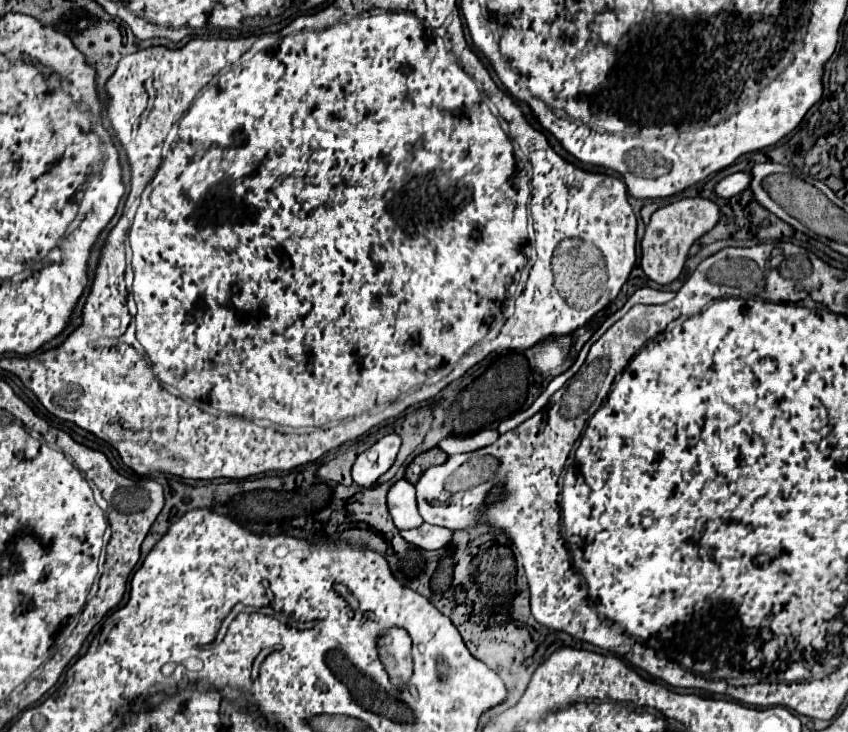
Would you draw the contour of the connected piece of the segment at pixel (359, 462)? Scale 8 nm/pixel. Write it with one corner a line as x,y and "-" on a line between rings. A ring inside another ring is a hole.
389,434
389,436
383,436
379,442
375,442
369,450
359,454
351,470
353,482
367,488
373,486
375,480
383,472
387,472
395,462
399,446
401,446
399,434

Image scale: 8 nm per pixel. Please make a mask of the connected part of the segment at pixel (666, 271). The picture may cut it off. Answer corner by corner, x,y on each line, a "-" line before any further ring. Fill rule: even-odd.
681,198
655,210
641,240
641,270
645,276
661,286
675,282
683,272
691,244
707,234
719,222
719,216
719,206
705,198

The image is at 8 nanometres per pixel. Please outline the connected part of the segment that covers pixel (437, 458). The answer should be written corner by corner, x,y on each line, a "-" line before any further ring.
431,448
419,456
415,456
413,460
413,466
417,466
421,472
431,468
431,466
437,466
437,464
443,464
447,460
447,454
443,454
441,448

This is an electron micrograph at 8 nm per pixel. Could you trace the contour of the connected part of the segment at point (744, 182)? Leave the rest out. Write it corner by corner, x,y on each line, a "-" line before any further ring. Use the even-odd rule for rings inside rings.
747,172
731,174
731,176
727,176
715,184
715,194
719,198
731,198
731,196
743,192
749,186
749,180
751,180
751,176

